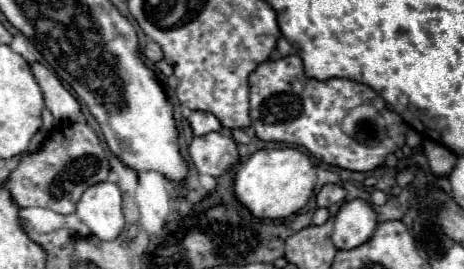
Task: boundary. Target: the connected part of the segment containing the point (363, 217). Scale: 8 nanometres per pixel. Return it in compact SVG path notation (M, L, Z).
M363 200L345 202L337 216L333 228L333 244L339 250L351 250L367 242L377 226L375 212Z

